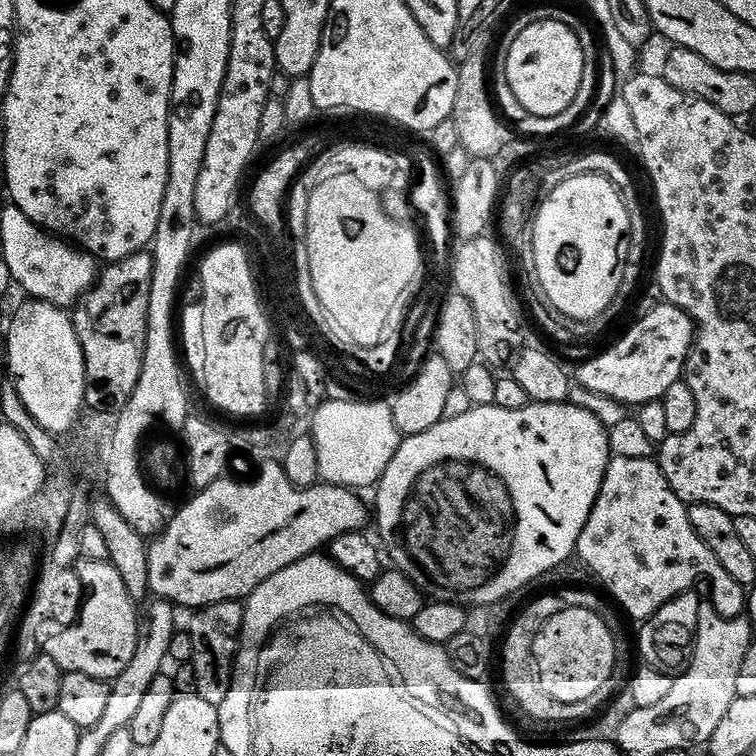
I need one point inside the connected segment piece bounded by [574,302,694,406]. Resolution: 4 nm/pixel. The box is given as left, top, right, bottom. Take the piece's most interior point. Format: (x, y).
(637, 367)

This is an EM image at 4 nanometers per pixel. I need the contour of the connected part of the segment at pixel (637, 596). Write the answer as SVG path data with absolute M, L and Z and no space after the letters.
M612 456L609 459L608 465L604 467L604 477L594 506L576 539L575 555L582 562L586 562L586 566L590 566L593 577L608 587L607 595L619 607L621 604L636 622L645 621L668 600L689 591L694 585L692 583L703 576L712 583L710 600L715 604L718 614L739 616L743 613L745 585L734 582L734 578L730 578L730 574L726 574L726 570L718 566L718 558L714 558L714 554L706 550L706 542L702 542L702 538L694 534L686 505L676 497L674 490L670 490L655 459L621 456Z

